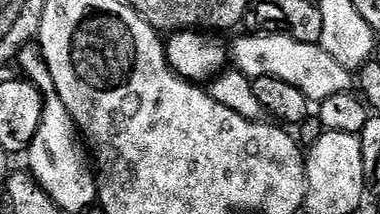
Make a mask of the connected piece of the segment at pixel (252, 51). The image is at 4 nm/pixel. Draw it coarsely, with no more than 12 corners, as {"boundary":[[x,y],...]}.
{"boundary":[[244,35],[231,64],[252,81],[283,78],[311,102],[354,87],[320,44]]}

